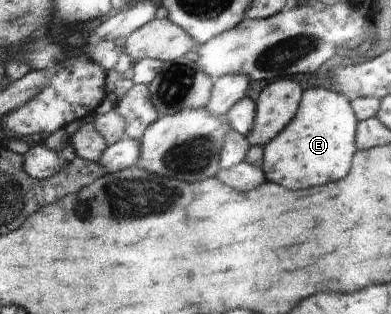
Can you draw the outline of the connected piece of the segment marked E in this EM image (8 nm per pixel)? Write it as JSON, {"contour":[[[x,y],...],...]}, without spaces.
{"contour":[[[320,86],[306,89],[301,95],[298,111],[293,120],[263,147],[261,169],[266,179],[274,181],[286,189],[306,189],[306,187],[316,187],[316,185],[324,185],[328,181],[342,179],[350,171],[352,157],[357,150],[355,135],[359,121],[349,100],[338,91],[334,91],[334,89],[330,91],[330,89]]]}

